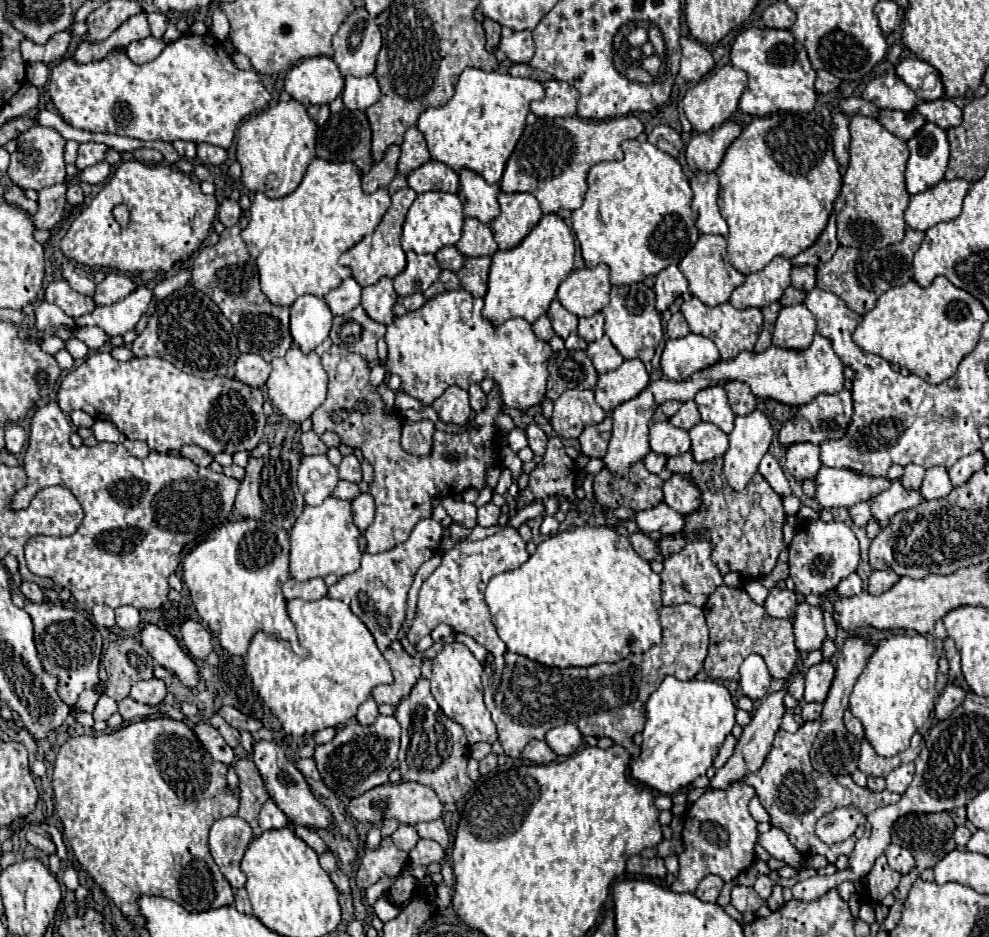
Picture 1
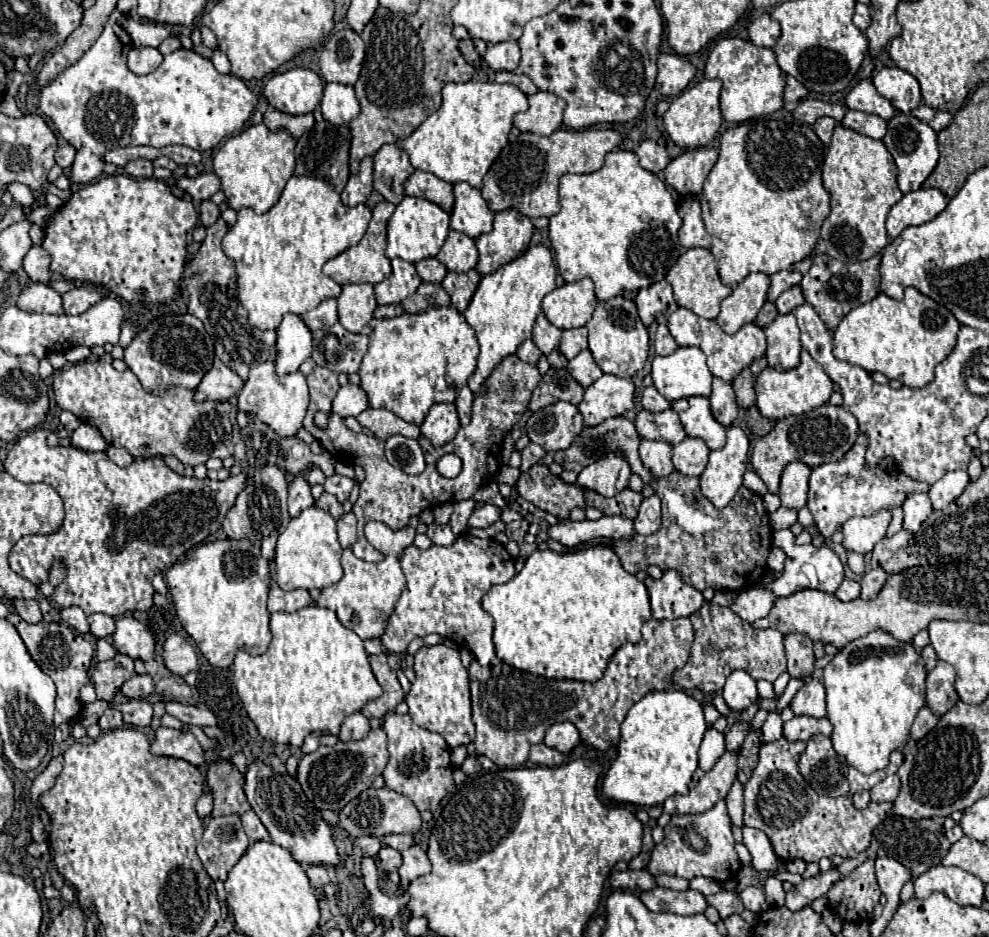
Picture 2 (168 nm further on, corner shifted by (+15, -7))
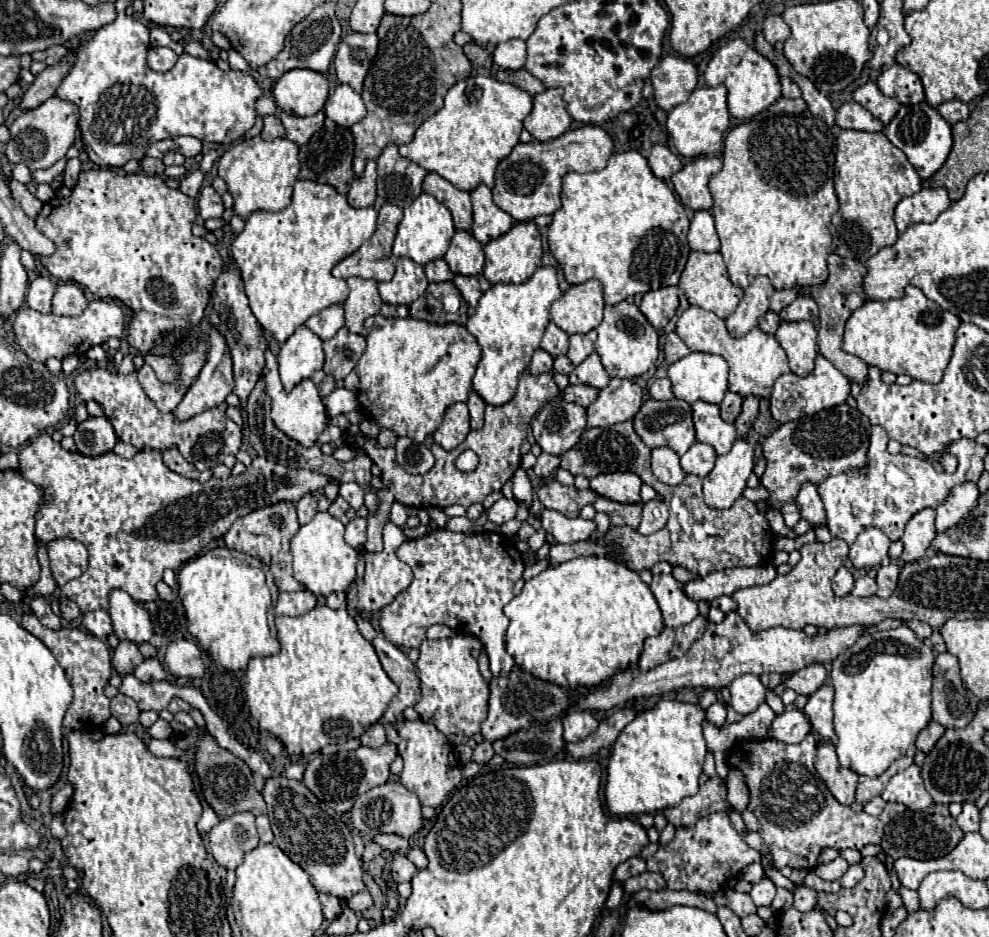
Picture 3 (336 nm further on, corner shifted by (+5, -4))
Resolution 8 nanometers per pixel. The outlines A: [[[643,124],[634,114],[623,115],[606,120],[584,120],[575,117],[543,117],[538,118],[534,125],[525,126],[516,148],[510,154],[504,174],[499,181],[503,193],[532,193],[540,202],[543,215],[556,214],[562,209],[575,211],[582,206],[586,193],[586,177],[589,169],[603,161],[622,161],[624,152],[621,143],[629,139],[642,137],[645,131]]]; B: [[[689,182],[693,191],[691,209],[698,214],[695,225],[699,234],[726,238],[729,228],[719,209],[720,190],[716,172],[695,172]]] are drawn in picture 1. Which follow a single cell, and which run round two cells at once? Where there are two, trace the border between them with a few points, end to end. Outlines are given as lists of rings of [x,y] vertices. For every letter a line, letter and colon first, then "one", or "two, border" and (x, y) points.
A: one
B: one

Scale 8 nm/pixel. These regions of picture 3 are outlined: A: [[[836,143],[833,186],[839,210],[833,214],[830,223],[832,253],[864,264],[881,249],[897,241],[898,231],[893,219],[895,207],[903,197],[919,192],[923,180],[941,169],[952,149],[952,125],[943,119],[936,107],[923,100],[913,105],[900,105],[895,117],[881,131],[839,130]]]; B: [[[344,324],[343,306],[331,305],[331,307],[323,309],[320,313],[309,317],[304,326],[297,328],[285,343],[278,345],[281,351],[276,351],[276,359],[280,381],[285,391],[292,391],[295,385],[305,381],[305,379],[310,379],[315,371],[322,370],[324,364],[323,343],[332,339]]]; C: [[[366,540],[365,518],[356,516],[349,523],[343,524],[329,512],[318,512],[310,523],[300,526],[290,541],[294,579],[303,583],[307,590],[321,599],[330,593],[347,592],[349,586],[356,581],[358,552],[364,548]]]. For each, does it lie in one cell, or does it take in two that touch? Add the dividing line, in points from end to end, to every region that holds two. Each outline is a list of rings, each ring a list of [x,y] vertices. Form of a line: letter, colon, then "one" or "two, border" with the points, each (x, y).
A: two, border (882, 129), (882, 132), (905, 155), (922, 180)
B: two, border (303, 326), (310, 329), (323, 342)
C: two, border (346, 524), (343, 538), (358, 551)

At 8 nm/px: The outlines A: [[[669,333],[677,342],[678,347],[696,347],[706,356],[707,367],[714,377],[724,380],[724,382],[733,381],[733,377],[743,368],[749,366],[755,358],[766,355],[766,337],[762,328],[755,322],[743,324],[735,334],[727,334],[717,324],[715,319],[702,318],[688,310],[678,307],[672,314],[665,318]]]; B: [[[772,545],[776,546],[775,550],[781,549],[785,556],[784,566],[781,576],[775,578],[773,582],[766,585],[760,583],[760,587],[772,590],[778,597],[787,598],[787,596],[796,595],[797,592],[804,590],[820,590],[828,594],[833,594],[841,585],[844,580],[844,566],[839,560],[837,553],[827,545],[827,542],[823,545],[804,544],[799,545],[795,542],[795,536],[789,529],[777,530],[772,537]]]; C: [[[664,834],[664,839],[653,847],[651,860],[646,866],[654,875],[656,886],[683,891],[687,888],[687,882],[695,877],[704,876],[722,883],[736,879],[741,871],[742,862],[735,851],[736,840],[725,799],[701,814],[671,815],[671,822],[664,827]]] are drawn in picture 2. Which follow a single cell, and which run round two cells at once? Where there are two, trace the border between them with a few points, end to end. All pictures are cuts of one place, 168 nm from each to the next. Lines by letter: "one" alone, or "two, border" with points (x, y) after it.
A: one
B: one
C: two, border (654, 875), (664, 872), (677, 875), (687, 881)

